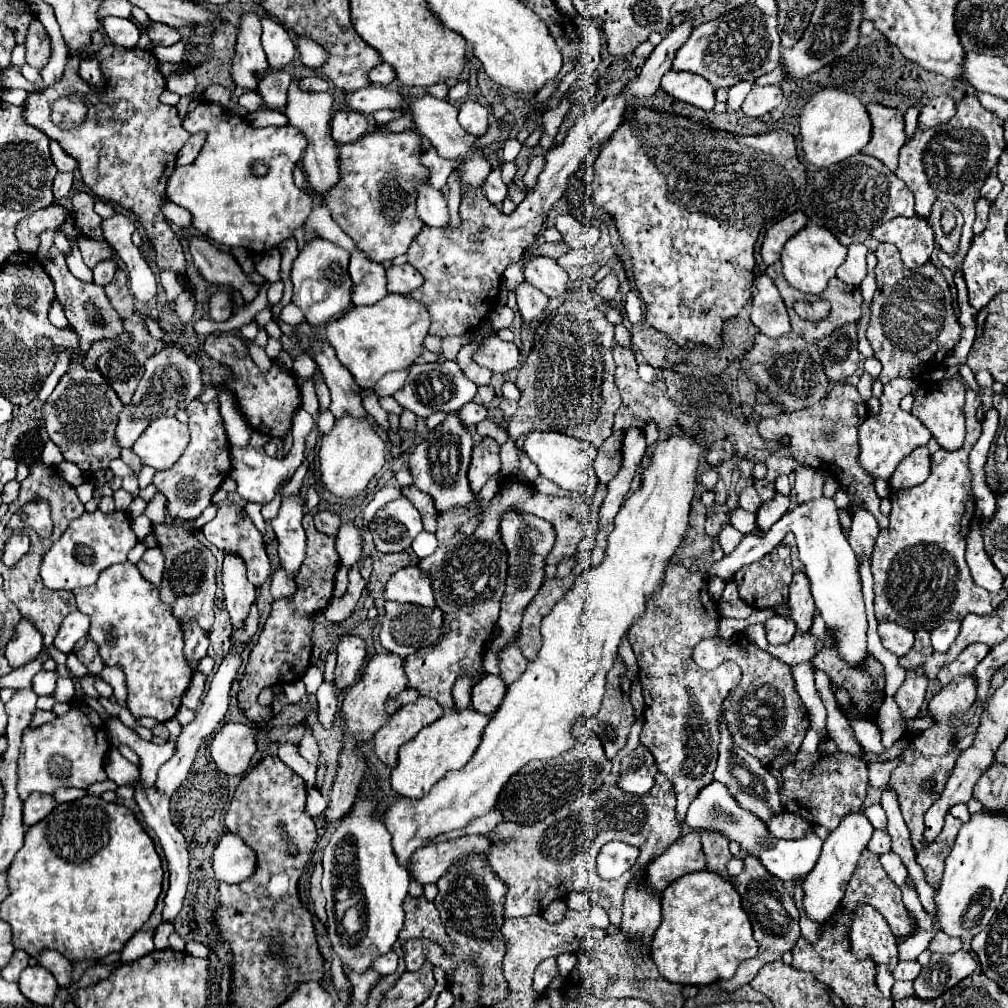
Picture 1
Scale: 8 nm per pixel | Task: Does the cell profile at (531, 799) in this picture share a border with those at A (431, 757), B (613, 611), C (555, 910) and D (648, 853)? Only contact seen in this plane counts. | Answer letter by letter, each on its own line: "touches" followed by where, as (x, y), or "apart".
A: apart
B: touches (537, 759)
C: apart
D: touches (539, 820)

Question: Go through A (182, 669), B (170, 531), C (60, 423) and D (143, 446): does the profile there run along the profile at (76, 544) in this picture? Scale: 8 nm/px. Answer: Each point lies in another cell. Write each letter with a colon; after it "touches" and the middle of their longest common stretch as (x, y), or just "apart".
A: touches (99, 576)
B: apart
C: apart
D: apart

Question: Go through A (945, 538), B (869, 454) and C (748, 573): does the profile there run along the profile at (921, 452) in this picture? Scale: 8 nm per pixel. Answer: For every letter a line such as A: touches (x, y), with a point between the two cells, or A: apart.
A: touches (921, 482)
B: touches (903, 459)
C: apart

